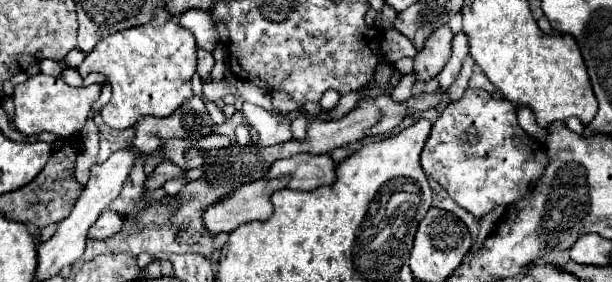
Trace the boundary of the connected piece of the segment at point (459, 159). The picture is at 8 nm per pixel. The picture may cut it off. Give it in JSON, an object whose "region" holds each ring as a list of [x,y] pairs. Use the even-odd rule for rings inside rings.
{"region":[[[466,88],[460,102],[446,106],[446,110],[432,126],[432,134],[422,152],[424,172],[430,174],[458,206],[462,206],[476,218],[482,218],[498,204],[512,204],[522,198],[528,184],[540,178],[546,164],[546,148],[518,126],[516,108],[508,100],[496,100],[488,92],[478,88]]]}

